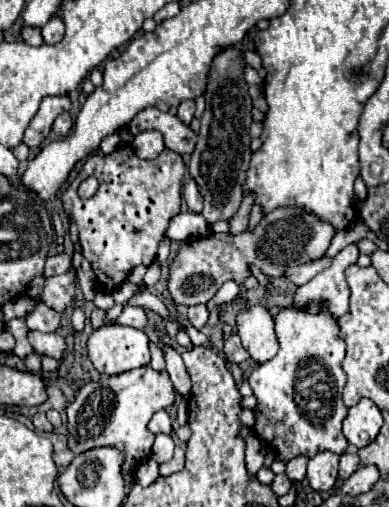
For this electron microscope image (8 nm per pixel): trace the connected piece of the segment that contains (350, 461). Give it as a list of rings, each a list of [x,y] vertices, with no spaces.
[[[342,453],[340,455],[340,479],[348,479],[360,467],[360,459],[356,453]]]

